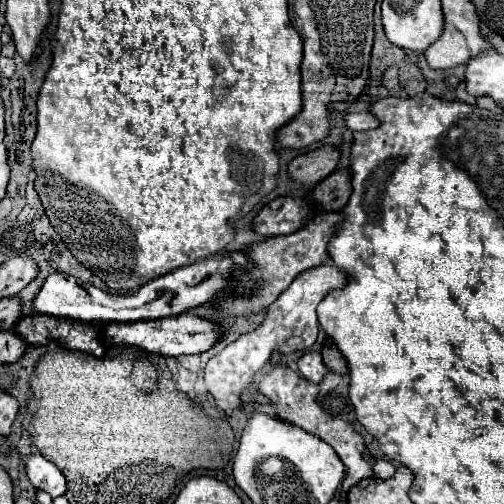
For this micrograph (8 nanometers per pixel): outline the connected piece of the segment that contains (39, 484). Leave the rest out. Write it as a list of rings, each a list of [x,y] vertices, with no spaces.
[[[30,454],[30,458],[26,458],[24,464],[26,464],[26,474],[28,474],[30,482],[38,490],[48,492],[52,498],[58,498],[64,494],[66,482],[64,482],[62,472],[50,460],[46,460],[42,454]]]

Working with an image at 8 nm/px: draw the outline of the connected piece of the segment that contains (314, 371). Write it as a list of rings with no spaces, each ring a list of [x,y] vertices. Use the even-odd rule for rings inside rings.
[[[304,352],[304,356],[298,360],[298,368],[302,376],[310,382],[320,382],[326,374],[326,366],[322,362],[320,352]]]

